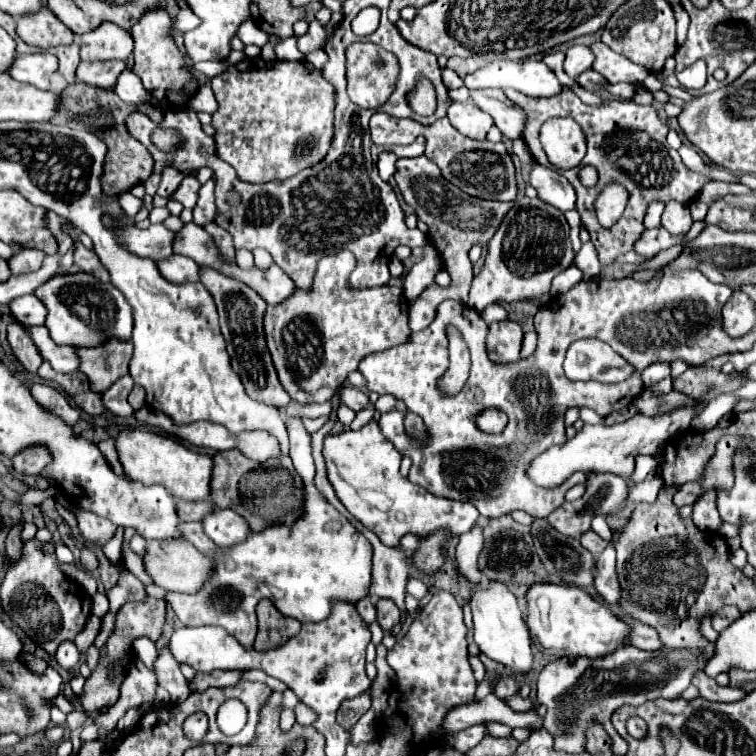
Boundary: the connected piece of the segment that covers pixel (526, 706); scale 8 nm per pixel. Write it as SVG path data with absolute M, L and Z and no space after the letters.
M513 695L513 697L509 697L507 705L509 705L511 709L515 709L515 711L529 711L529 709L535 709L533 701L531 701L531 699L523 699L521 695Z

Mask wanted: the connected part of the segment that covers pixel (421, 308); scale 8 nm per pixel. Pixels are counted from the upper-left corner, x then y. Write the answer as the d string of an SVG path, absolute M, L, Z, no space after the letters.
M425 155L415 157L415 159L397 159L395 167L397 167L397 171L395 171L393 179L395 179L405 203L413 209L413 213L423 223L427 223L427 227L429 227L427 239L431 245L435 245L435 249L443 261L443 267L447 269L447 273L451 277L451 283L447 287L429 285L415 301L409 303L409 327L411 327L411 331L421 331L433 323L437 307L443 301L451 299L451 301L467 305L469 289L471 289L471 281L473 281L471 261L469 261L467 253L475 243L485 243L493 237L493 233L497 231L497 225L501 223L501 217L505 217L505 213L511 209L513 203L483 201L483 199L463 193L455 185L447 183L443 179L439 167L433 161L429 161Z

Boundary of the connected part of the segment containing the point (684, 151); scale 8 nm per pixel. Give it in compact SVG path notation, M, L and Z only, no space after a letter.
M683 145L683 147L679 149L679 155L681 155L681 159L683 159L683 165L685 165L689 171L693 171L693 173L701 173L701 175L707 175L707 177L711 177L711 179L721 179L721 181L733 181L733 177L735 177L735 173L729 173L729 171L725 171L725 169L717 169L715 165L707 165L707 163L701 159L701 155L699 155L693 147L689 147L689 145Z

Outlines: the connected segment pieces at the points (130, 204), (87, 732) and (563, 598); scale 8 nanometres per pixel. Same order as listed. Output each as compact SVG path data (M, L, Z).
M121 193L119 195L119 205L121 205L121 209L123 209L123 213L127 217L133 217L139 211L139 207L143 205L143 201L137 199L137 197L133 197L131 193Z
M87 720L82 727L80 734L80 740L83 743L90 742L97 739L97 726L93 723L92 720Z
M533 583L525 593L527 605L527 627L533 639L533 645L549 651L553 657L565 655L589 655L601 657L621 647L629 627L621 623L613 611L595 601L589 593L571 585L555 585L555 583Z

